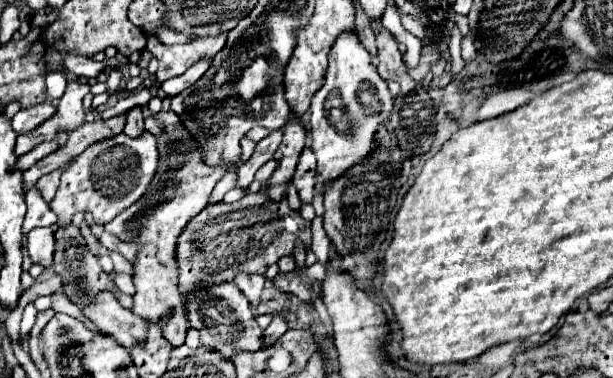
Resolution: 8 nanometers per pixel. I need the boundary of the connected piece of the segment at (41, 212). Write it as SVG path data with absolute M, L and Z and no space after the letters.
M32 188L28 194L26 194L26 206L28 206L28 212L26 212L26 218L24 218L24 236L32 230L32 228L38 228L38 226L54 226L56 224L56 214L50 210L50 206L44 202L44 198L40 196L40 192L36 188Z

